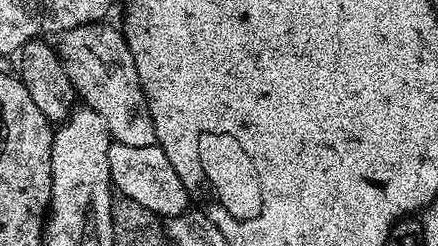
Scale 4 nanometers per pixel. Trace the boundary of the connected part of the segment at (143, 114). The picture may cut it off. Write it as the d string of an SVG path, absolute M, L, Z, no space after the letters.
M110 23L81 25L61 34L56 48L81 104L104 119L104 127L108 127L114 141L128 143L128 147L155 144L156 127L152 127L152 115L148 115L140 75L136 75L134 56L128 51L126 35L121 28L113 29Z

